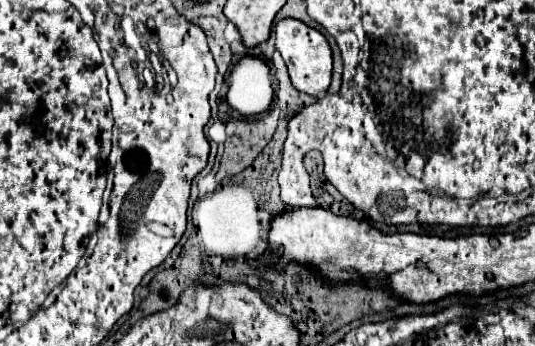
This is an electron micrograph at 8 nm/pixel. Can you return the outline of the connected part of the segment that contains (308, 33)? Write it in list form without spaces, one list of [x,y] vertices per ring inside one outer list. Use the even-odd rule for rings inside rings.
[[[282,19],[276,23],[274,31],[276,31],[276,49],[288,67],[292,85],[298,91],[308,93],[312,97],[326,93],[330,87],[330,77],[332,77],[332,51],[326,37],[298,19]]]

